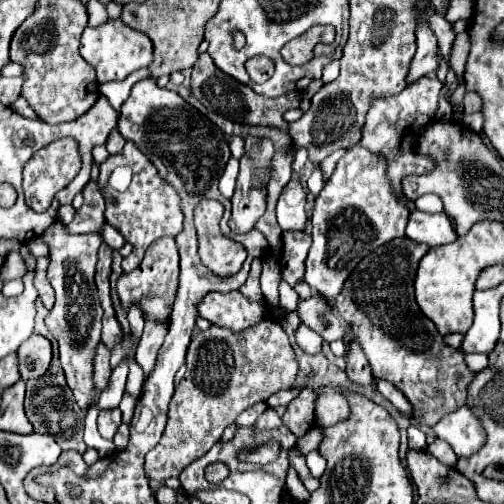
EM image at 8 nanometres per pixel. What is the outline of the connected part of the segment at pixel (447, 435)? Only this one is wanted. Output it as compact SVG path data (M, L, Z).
M466 405L454 413L444 415L444 419L434 425L434 433L440 439L448 441L458 457L468 457L476 453L486 439L484 427Z

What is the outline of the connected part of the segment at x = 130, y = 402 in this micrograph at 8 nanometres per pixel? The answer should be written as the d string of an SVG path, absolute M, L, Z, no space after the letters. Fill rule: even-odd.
M124 392L119 408L122 411L122 422L130 422L133 417L136 399L127 392Z

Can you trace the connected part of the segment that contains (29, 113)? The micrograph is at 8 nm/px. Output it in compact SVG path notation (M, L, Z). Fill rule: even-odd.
M22 97L12 105L12 109L14 109L16 113L20 113L22 117L26 117L26 119L38 119L38 115L32 111L32 107L30 107Z

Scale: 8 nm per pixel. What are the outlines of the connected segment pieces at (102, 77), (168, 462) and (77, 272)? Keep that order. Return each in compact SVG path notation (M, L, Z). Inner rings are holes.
M110 19L98 29L90 29L90 27L84 29L80 55L84 57L86 63L90 63L96 69L98 83L122 81L132 71L148 67L152 63L152 41L146 35L140 35L140 31L132 31L130 27L126 27L120 19L116 21Z
M262 321L244 333L232 333L216 325L198 333L190 341L186 375L172 395L162 439L146 455L146 477L158 483L164 483L168 477L178 477L186 465L206 455L206 451L220 441L222 431L234 423L246 407L266 401L282 389L292 389L296 373L298 363L288 335L274 321Z
M56 221L52 227L48 227L48 231L44 231L42 241L50 247L48 281L56 291L56 303L46 317L46 327L60 345L60 361L68 387L72 389L78 407L82 411L88 411L88 407L96 403L92 361L100 343L102 329L102 307L94 283L94 265L98 261L98 247L102 243L102 237L96 233L70 235L64 225Z

